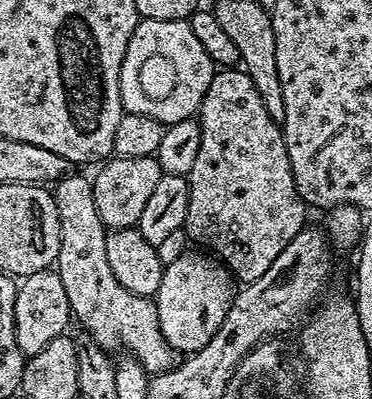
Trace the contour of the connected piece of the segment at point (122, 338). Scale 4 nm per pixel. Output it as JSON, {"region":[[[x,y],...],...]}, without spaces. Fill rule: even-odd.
{"region":[[[69,174],[55,181],[54,195],[56,209],[58,210],[58,222],[60,223],[60,249],[54,265],[55,271],[62,278],[62,286],[66,286],[66,298],[72,307],[72,316],[80,319],[80,324],[89,332],[91,343],[97,344],[109,354],[117,354],[125,348],[127,355],[142,365],[149,374],[157,372],[169,372],[178,363],[176,349],[166,342],[166,338],[160,329],[158,322],[158,306],[151,296],[139,296],[122,286],[118,278],[114,276],[114,270],[110,270],[110,262],[106,258],[106,238],[108,232],[105,229],[102,218],[98,214],[98,206],[94,206],[94,190],[92,180],[89,177]]]}

